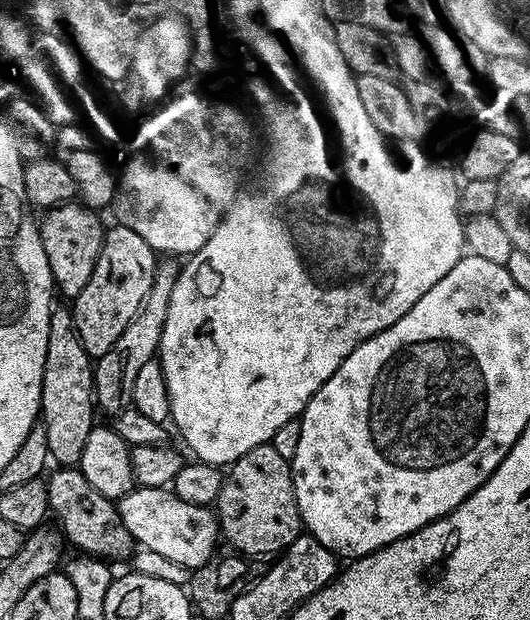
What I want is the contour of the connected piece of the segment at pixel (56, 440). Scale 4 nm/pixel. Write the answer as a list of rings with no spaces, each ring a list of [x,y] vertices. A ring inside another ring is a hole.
[[[55,306],[50,313],[48,325],[48,351],[44,357],[44,375],[42,377],[42,409],[40,412],[40,425],[48,439],[50,459],[58,465],[77,464],[82,456],[84,441],[88,439],[88,433],[96,426],[94,419],[96,405],[94,403],[94,369],[92,356],[86,352],[84,345],[78,339],[74,331],[74,317],[69,306]]]

